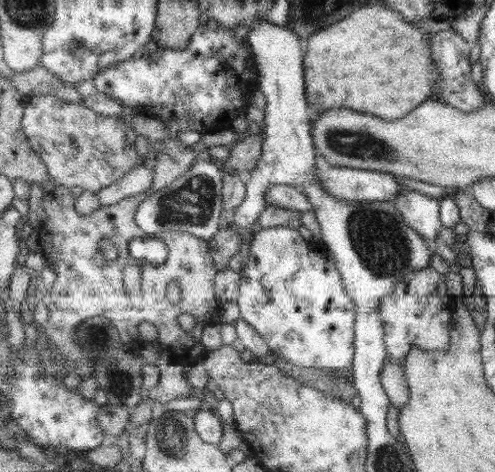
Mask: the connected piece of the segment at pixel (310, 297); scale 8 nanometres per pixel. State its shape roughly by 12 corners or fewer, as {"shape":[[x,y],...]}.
{"shape":[[258,228],[240,317],[307,368],[353,367],[357,307],[327,248]]}

